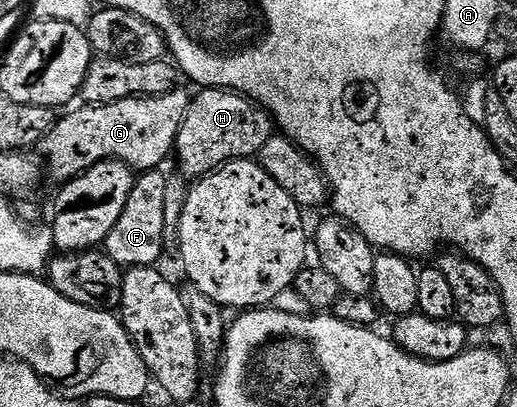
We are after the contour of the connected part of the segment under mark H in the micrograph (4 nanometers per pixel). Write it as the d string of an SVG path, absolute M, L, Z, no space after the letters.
M203 89L199 91L196 97L190 98L187 114L175 140L173 153L176 158L179 156L178 172L187 179L198 179L214 173L227 161L254 158L269 136L266 120L268 121L268 118L241 93L229 89Z

